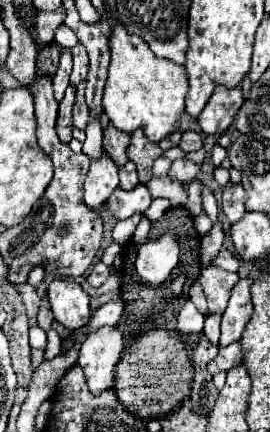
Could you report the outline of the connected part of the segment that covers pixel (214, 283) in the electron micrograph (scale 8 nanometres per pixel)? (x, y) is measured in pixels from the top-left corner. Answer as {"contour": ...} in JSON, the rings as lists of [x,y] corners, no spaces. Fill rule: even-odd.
{"contour":[[[216,266],[202,268],[198,282],[202,284],[202,290],[206,294],[208,312],[210,314],[226,310],[226,304],[228,304],[228,298],[230,298],[230,290],[234,288],[234,284],[238,280],[240,280],[238,274],[228,274],[222,268],[216,268]]]}

